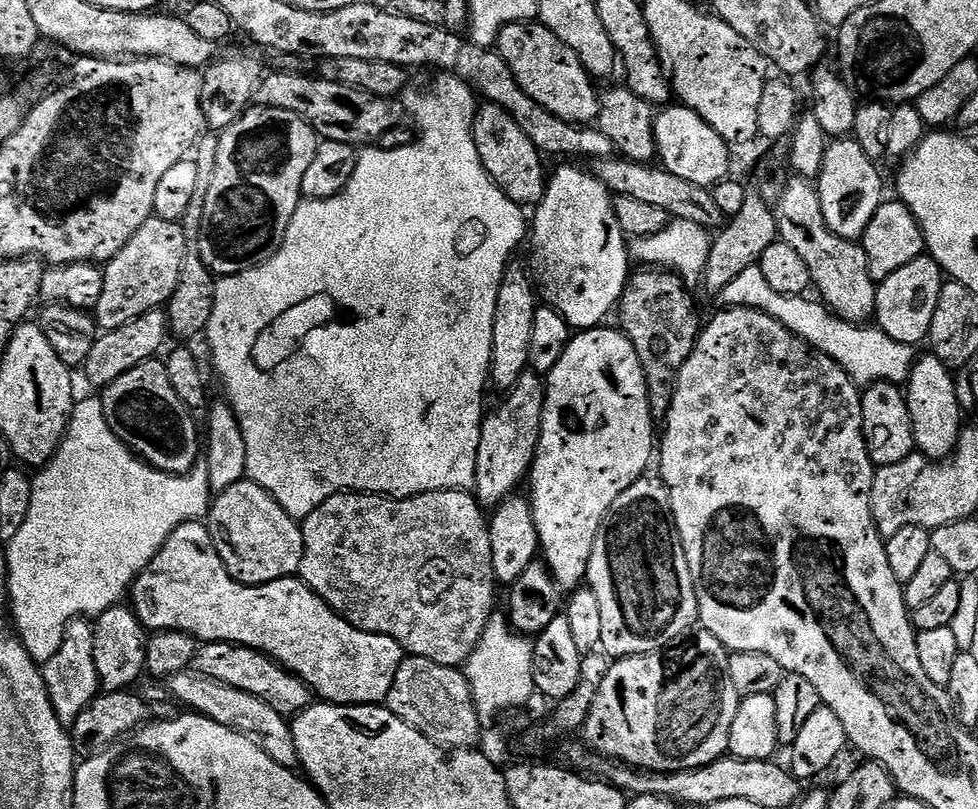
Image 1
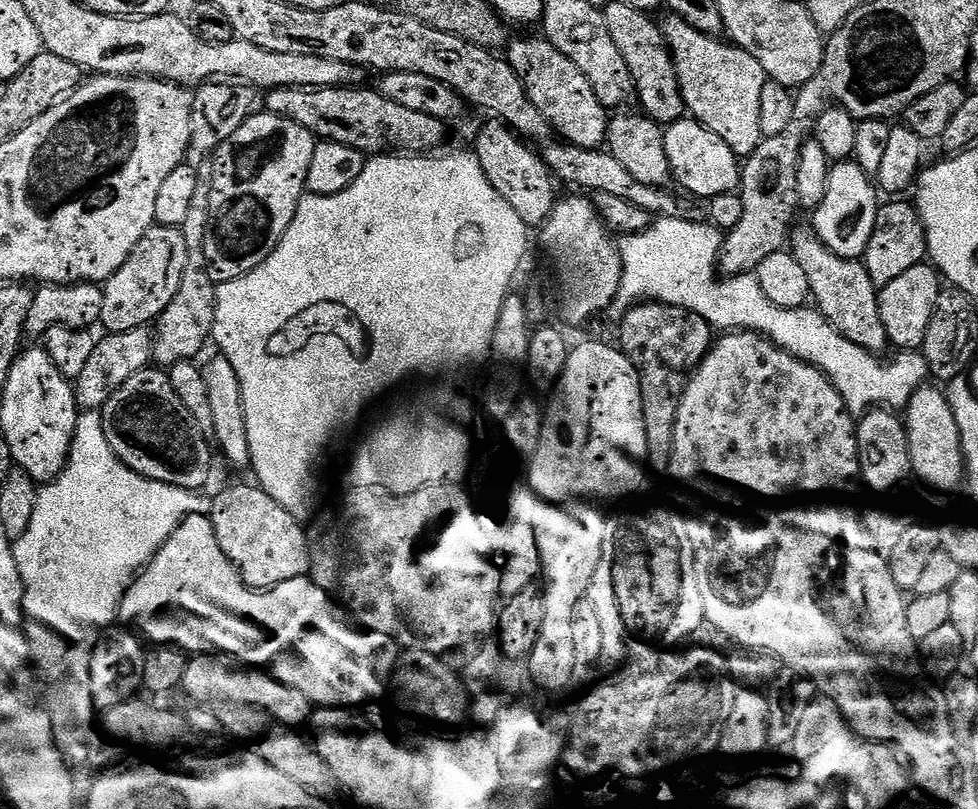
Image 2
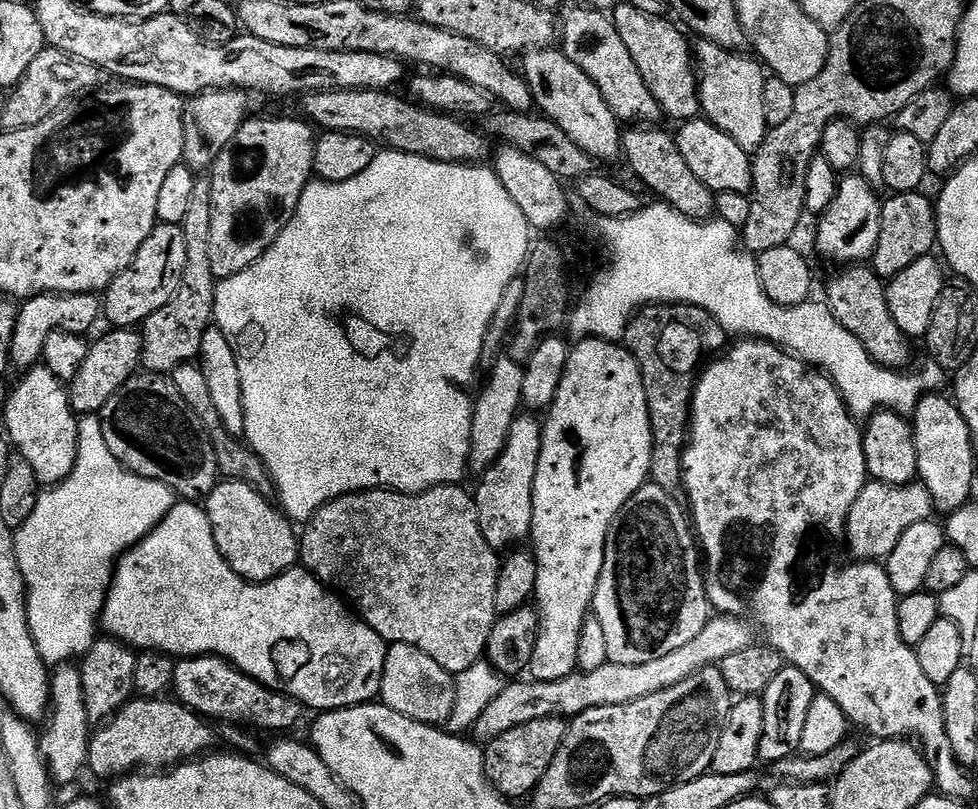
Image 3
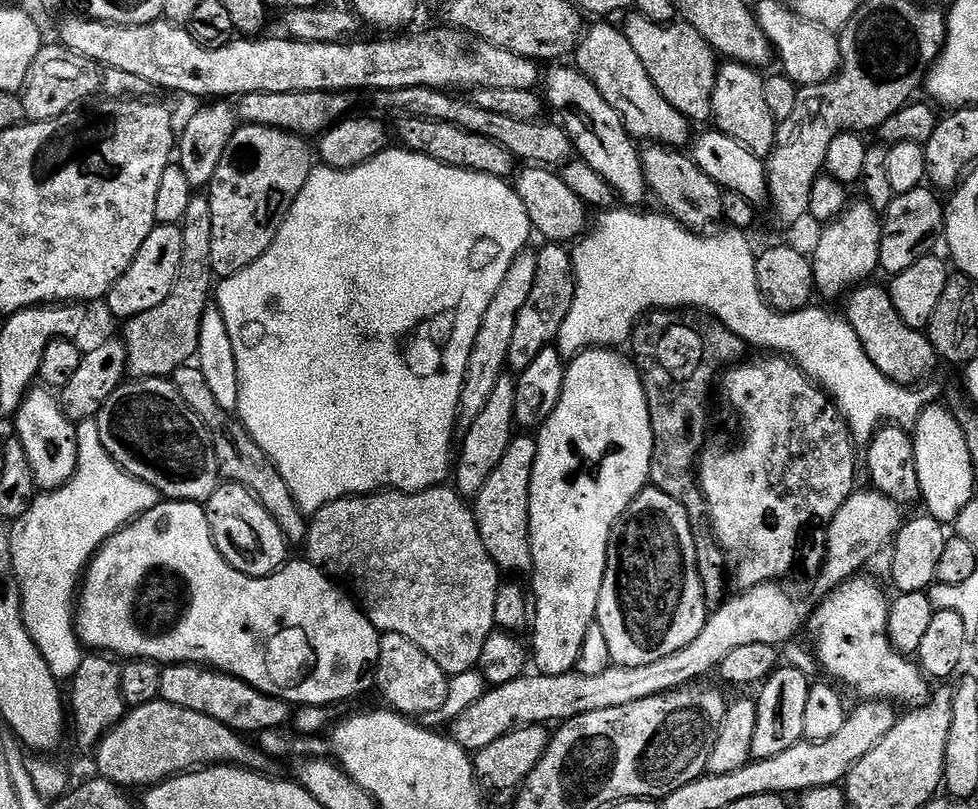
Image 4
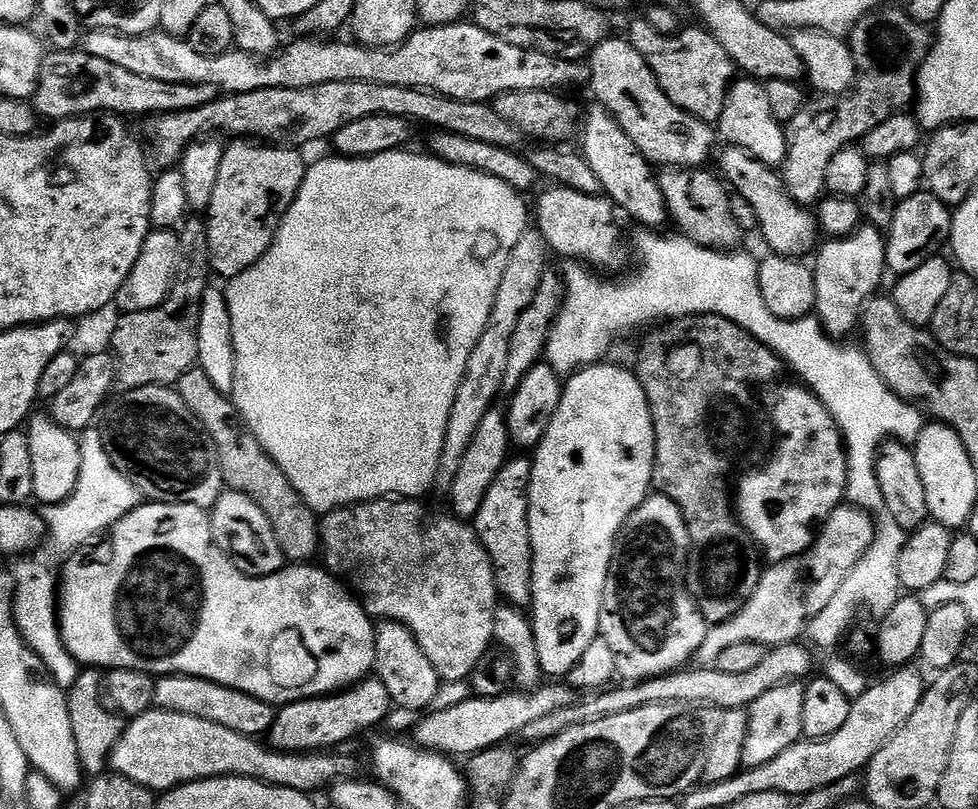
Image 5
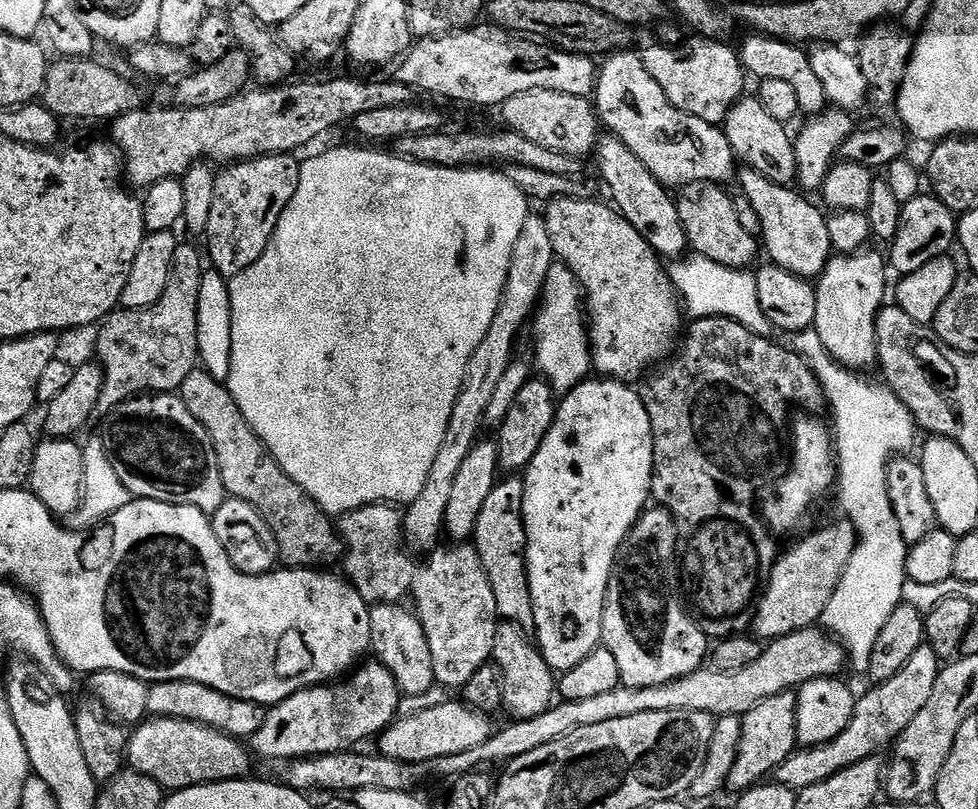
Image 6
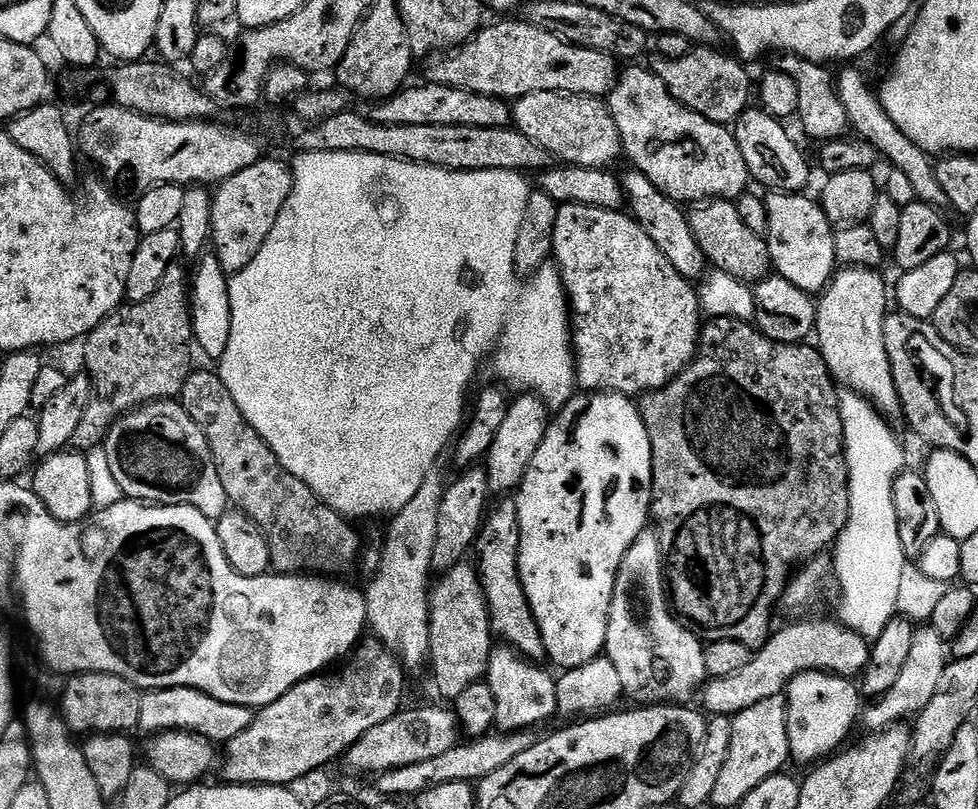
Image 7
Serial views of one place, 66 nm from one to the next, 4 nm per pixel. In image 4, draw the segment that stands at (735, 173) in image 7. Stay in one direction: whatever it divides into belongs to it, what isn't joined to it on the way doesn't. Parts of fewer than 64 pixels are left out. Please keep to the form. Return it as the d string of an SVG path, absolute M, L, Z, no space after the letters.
M596 22L592 29L587 29L586 35L581 39L575 53L574 66L614 106L614 110L622 118L629 136L637 141L651 142L656 146L663 146L673 150L680 150L693 139L693 125L650 82L650 74L646 74L646 66L638 62L638 54L634 54L634 46L630 46L623 31L616 28L612 22Z

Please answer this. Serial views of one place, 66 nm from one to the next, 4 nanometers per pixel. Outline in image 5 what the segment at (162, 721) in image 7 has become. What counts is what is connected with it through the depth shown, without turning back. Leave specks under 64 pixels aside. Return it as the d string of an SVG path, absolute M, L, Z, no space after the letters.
M197 676L159 677L154 698L155 707L162 710L170 710L174 714L190 714L190 718L206 718L206 722L218 722L218 726L226 726L229 730L238 730L238 734L257 738L267 737L276 721L277 709L265 700Z

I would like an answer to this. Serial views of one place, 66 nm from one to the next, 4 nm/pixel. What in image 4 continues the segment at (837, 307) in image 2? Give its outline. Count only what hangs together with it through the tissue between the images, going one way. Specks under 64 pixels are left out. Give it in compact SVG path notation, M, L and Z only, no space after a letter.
M868 282L853 288L847 300L846 319L854 334L858 334L862 350L866 350L866 358L870 358L870 362L874 362L874 366L878 366L878 370L896 384L919 385L925 379L924 364L937 363L938 357L921 329L911 328L902 322L894 310L891 291L887 287L879 288L876 282Z

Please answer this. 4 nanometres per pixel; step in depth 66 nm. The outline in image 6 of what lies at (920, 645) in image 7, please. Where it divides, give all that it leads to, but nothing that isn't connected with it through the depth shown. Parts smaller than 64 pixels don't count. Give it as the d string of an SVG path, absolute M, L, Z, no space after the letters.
M922 646L918 650L914 650L910 662L906 662L906 666L902 666L902 670L898 670L898 674L894 674L894 678L890 678L884 684L869 687L869 692L864 697L861 695L857 699L854 714L850 718L846 730L842 730L842 734L838 734L838 738L825 744L804 746L792 752L790 758L786 758L786 762L782 762L776 767L775 783L797 790L806 786L814 786L818 782L826 782L826 778L846 770L846 766L854 766L854 762L862 762L875 757L880 754L876 752L882 751L884 747L885 751L902 734L902 730L906 730L906 726L910 726L914 714L918 714L918 710L922 710L922 706L926 706L941 667L941 661L931 648Z

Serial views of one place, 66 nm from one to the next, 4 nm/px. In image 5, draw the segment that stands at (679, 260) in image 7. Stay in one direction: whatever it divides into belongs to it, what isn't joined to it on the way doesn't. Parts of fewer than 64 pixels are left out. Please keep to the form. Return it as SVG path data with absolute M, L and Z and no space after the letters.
M592 106L592 109L582 116L582 127L578 132L579 140L584 161L598 177L601 193L607 196L623 215L625 212L630 219L637 220L641 224L639 227L644 230L660 230L663 229L660 227L664 223L666 225L669 223L666 198L662 198L660 181L653 165L649 164L638 150L638 146L630 142L626 130L618 126L618 122L609 112L602 107Z

